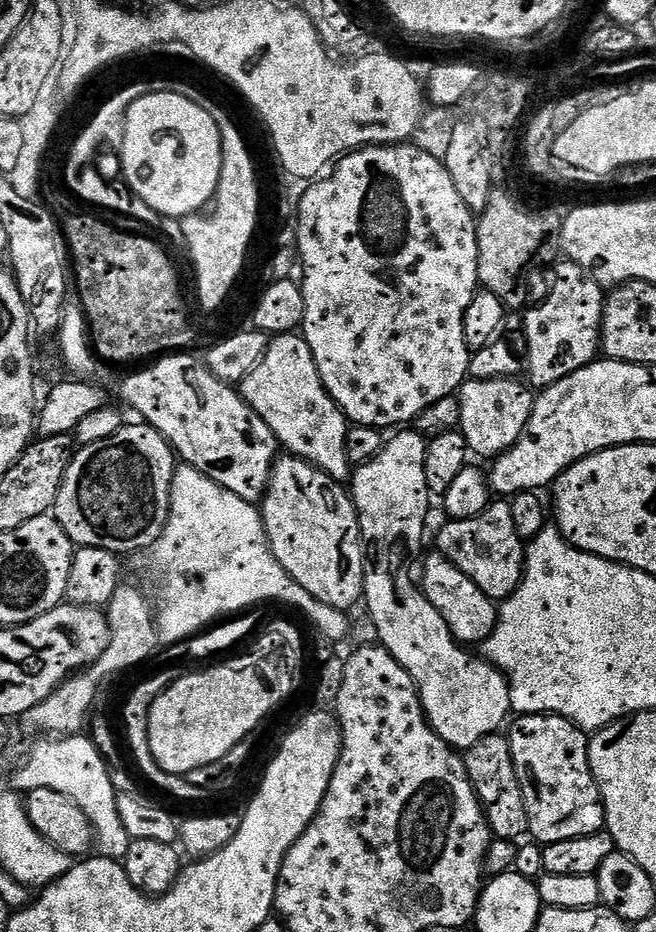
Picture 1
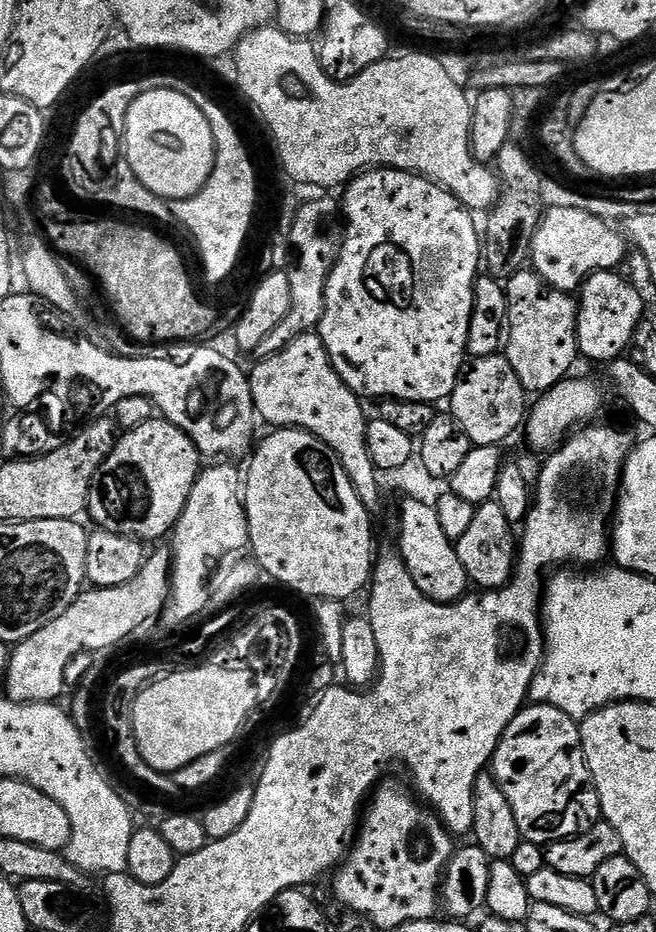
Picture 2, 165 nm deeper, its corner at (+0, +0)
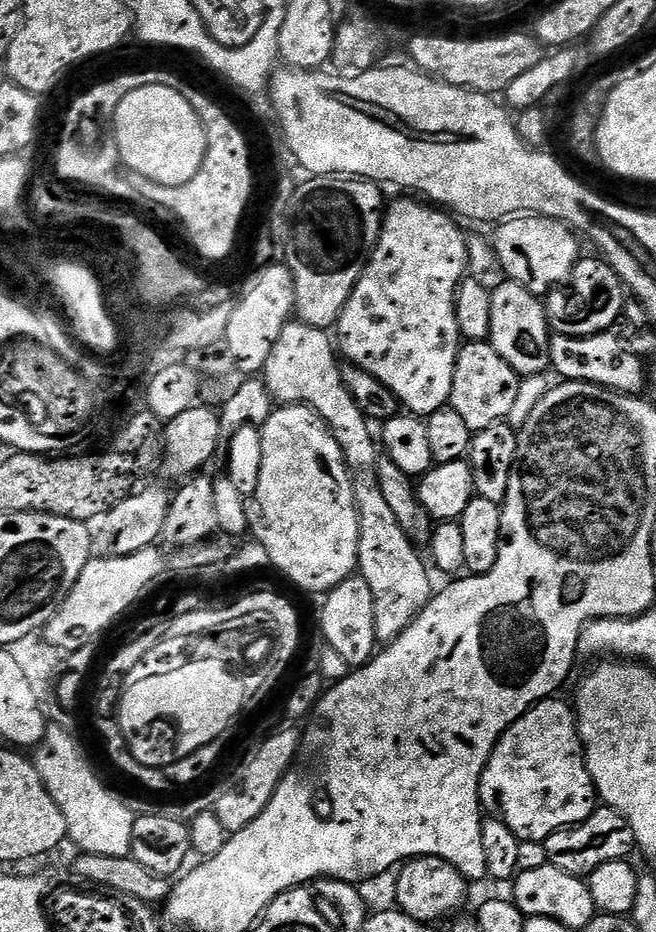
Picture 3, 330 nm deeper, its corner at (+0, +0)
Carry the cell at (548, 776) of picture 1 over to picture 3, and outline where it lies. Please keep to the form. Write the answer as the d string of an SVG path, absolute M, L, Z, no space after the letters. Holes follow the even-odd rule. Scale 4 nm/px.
M549 698L543 700L541 704L536 704L522 718L518 718L504 732L504 736L496 743L496 749L490 754L487 766L484 767L484 773L480 779L480 802L485 813L491 814L495 819L506 822L510 830L521 840L539 840L543 842L550 834L554 834L563 828L573 828L580 824L586 818L590 818L592 811L598 807L598 793L592 784L592 776L588 773L588 761L584 758L584 743L580 740L580 730L576 722L576 713L573 705L568 704L561 698Z

